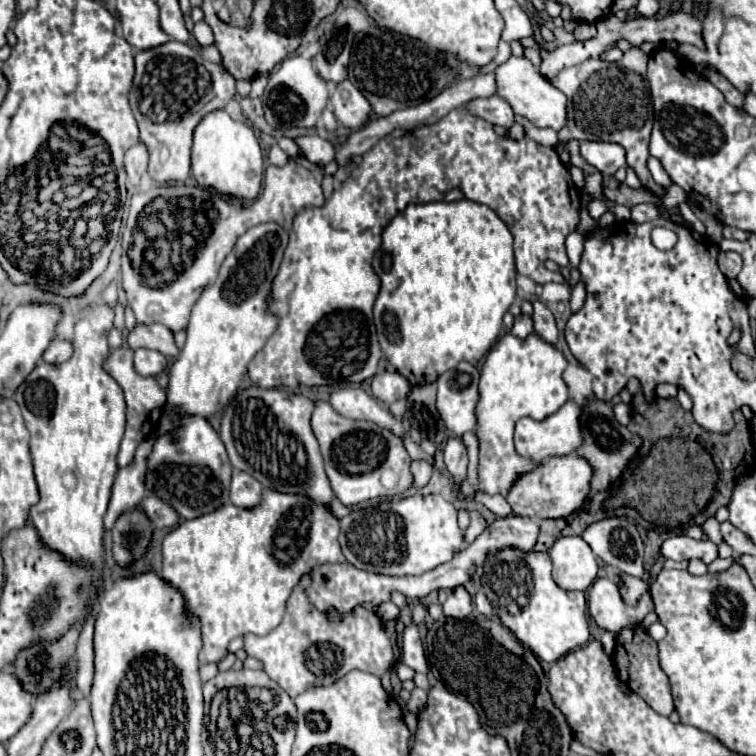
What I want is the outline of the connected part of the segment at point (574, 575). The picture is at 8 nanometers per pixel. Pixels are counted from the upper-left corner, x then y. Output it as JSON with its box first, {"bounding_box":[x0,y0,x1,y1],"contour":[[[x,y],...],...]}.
{"bounding_box":[549,537,597,591],"contour":[[[559,537],[549,549],[553,579],[563,589],[587,591],[597,579],[597,557],[583,537]]]}

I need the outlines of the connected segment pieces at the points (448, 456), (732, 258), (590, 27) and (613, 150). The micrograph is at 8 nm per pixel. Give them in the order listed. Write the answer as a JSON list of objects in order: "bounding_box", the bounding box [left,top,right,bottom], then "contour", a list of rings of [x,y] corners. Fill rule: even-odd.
[{"bounding_box":[445,435,469,483],"contour":[[[451,435],[445,445],[445,465],[447,465],[447,471],[451,473],[451,477],[455,479],[455,483],[463,483],[463,479],[467,477],[467,463],[469,463],[467,449],[465,449],[461,437]]]},{"bounding_box":[719,251,741,279],"contour":[[[721,251],[719,253],[719,269],[727,279],[737,279],[741,271],[741,257],[733,251]]]},{"bounding_box":[575,23,595,41],"contour":[[[579,23],[577,29],[575,29],[575,37],[579,41],[587,41],[587,39],[593,39],[595,37],[595,25],[593,23]]]},{"bounding_box":[581,141,625,177],"contour":[[[583,141],[581,155],[605,177],[611,177],[619,167],[625,167],[625,149],[619,143]]]}]

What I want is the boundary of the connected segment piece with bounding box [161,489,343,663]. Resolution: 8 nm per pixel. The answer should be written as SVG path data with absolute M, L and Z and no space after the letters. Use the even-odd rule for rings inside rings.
M263 489L263 501L253 507L253 509L241 509L235 505L223 505L219 509L215 509L213 513L201 515L197 519L191 521L183 521L179 523L173 531L169 531L163 539L163 569L161 575L163 579L167 579L171 585L179 587L179 591L183 591L189 611L195 613L201 619L201 631L203 631L203 649L199 653L199 663L217 663L227 655L227 645L231 639L247 635L247 633L255 633L255 635L267 635L269 631L273 631L279 623L281 617L285 613L285 603L293 591L293 587L299 583L299 579L311 571L315 565L319 563L341 563L343 555L341 555L341 547L339 547L339 519L331 513L329 507L323 507L319 503L315 503L313 499L309 499L307 495L293 495L293 493L279 493L275 489Z

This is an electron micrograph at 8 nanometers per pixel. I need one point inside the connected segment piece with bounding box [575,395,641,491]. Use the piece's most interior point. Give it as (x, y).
(608, 446)

